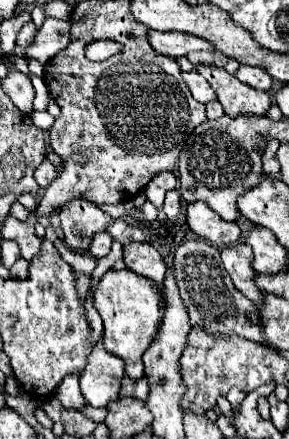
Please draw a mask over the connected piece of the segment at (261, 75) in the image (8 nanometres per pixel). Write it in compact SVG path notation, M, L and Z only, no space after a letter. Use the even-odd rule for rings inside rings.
M241 66L241 68L235 72L235 76L237 76L241 82L245 82L245 84L257 88L257 90L263 90L263 92L269 92L271 86L273 86L273 78L267 76L267 72L263 72L263 68Z

